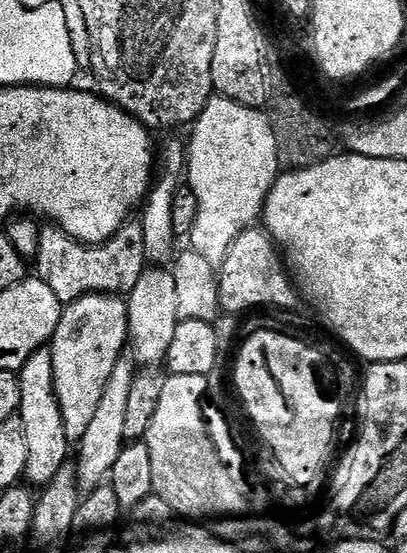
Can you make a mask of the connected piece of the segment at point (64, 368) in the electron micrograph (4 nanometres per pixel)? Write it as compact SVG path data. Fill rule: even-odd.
M95 292L83 296L67 305L58 322L58 330L51 338L50 351L54 362L54 386L58 406L62 410L62 422L66 426L66 438L70 442L79 442L90 427L90 421L98 411L98 402L106 391L106 382L114 366L125 355L128 342L128 306L119 295L107 292Z

